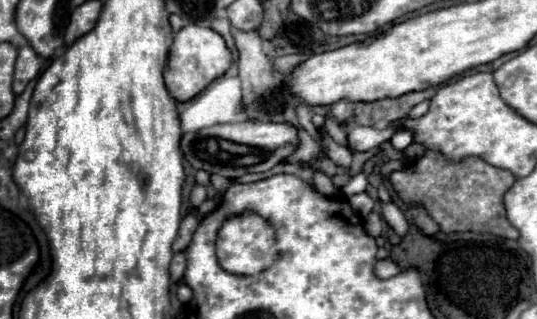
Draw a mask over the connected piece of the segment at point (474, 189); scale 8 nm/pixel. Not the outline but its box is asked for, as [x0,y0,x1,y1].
[391,150,517,240]

